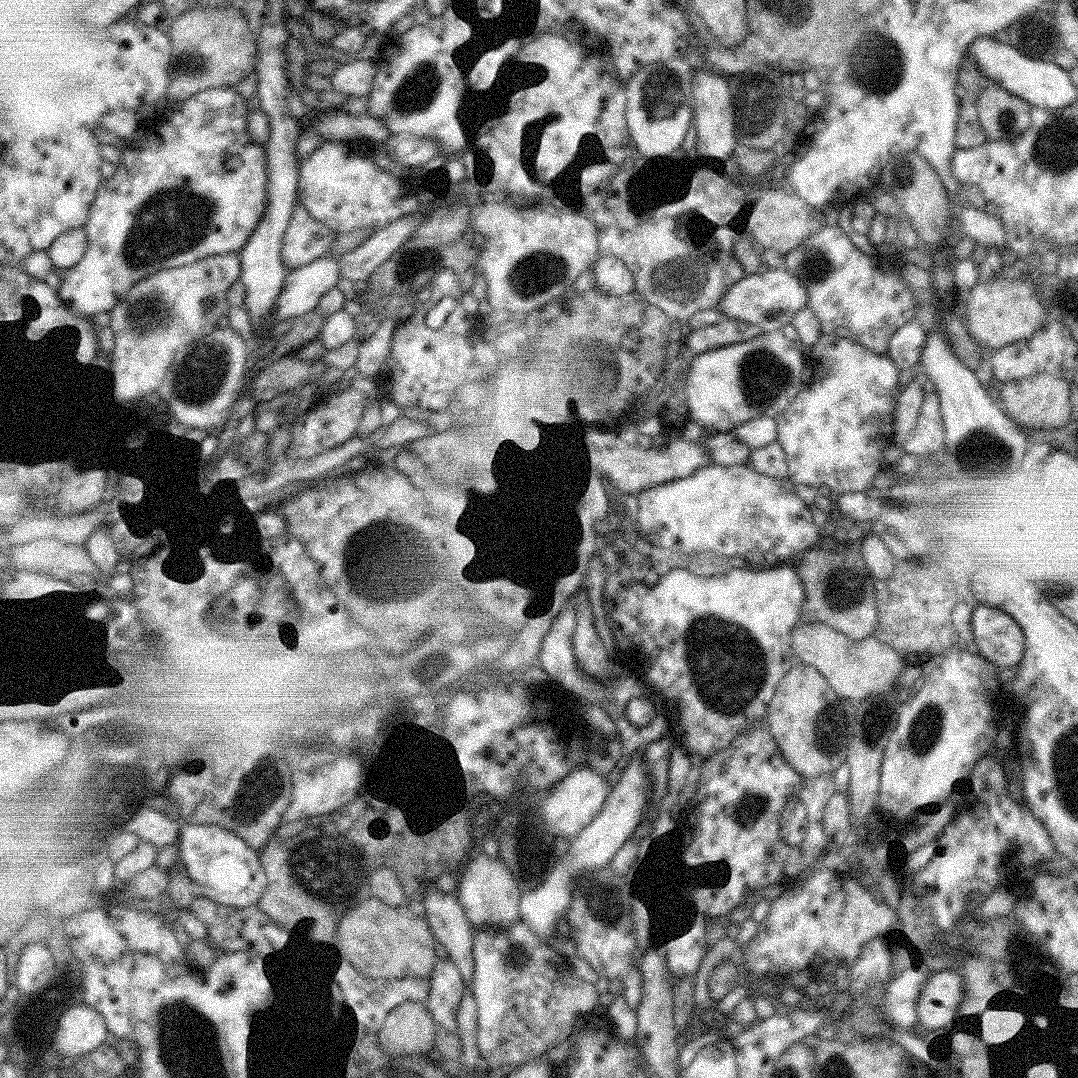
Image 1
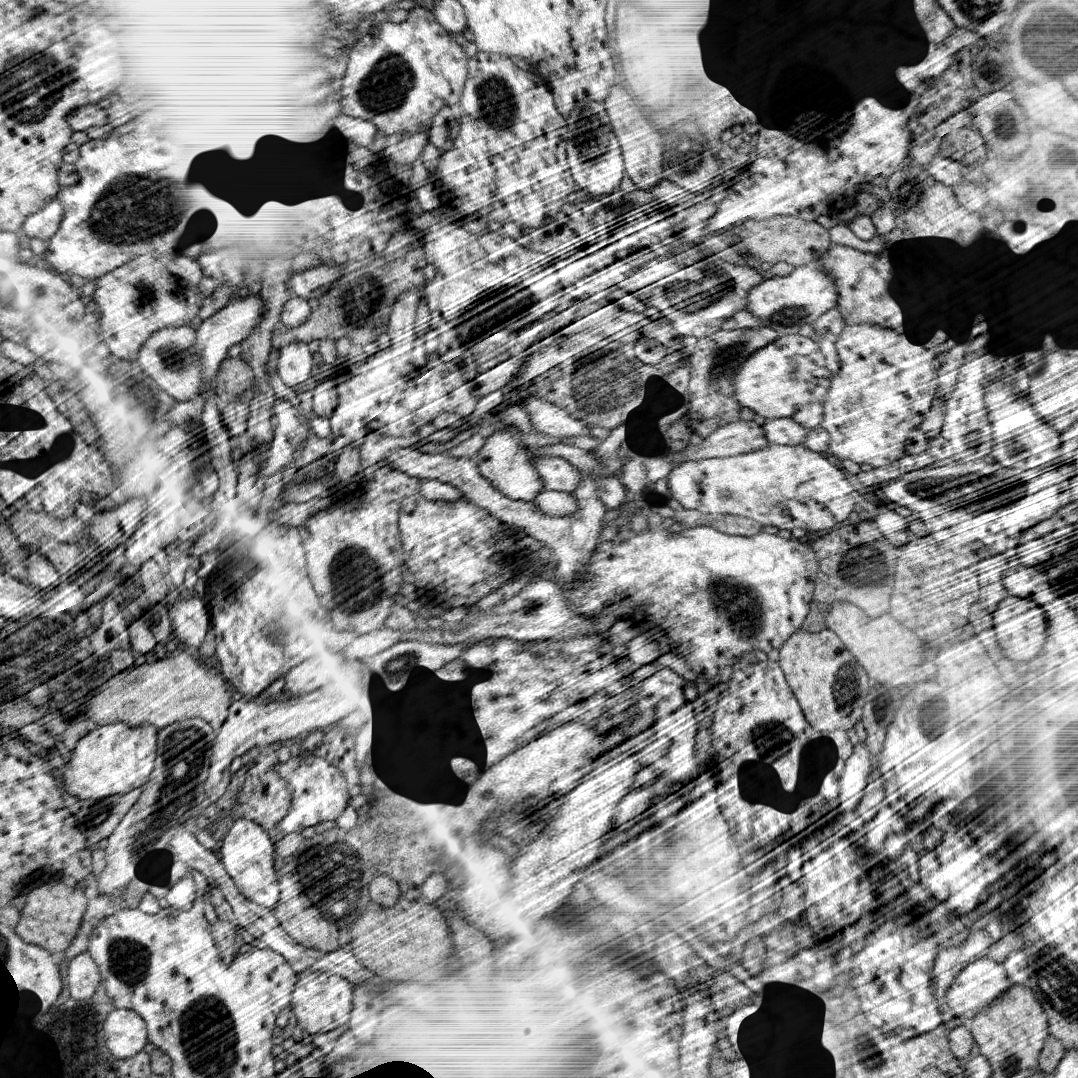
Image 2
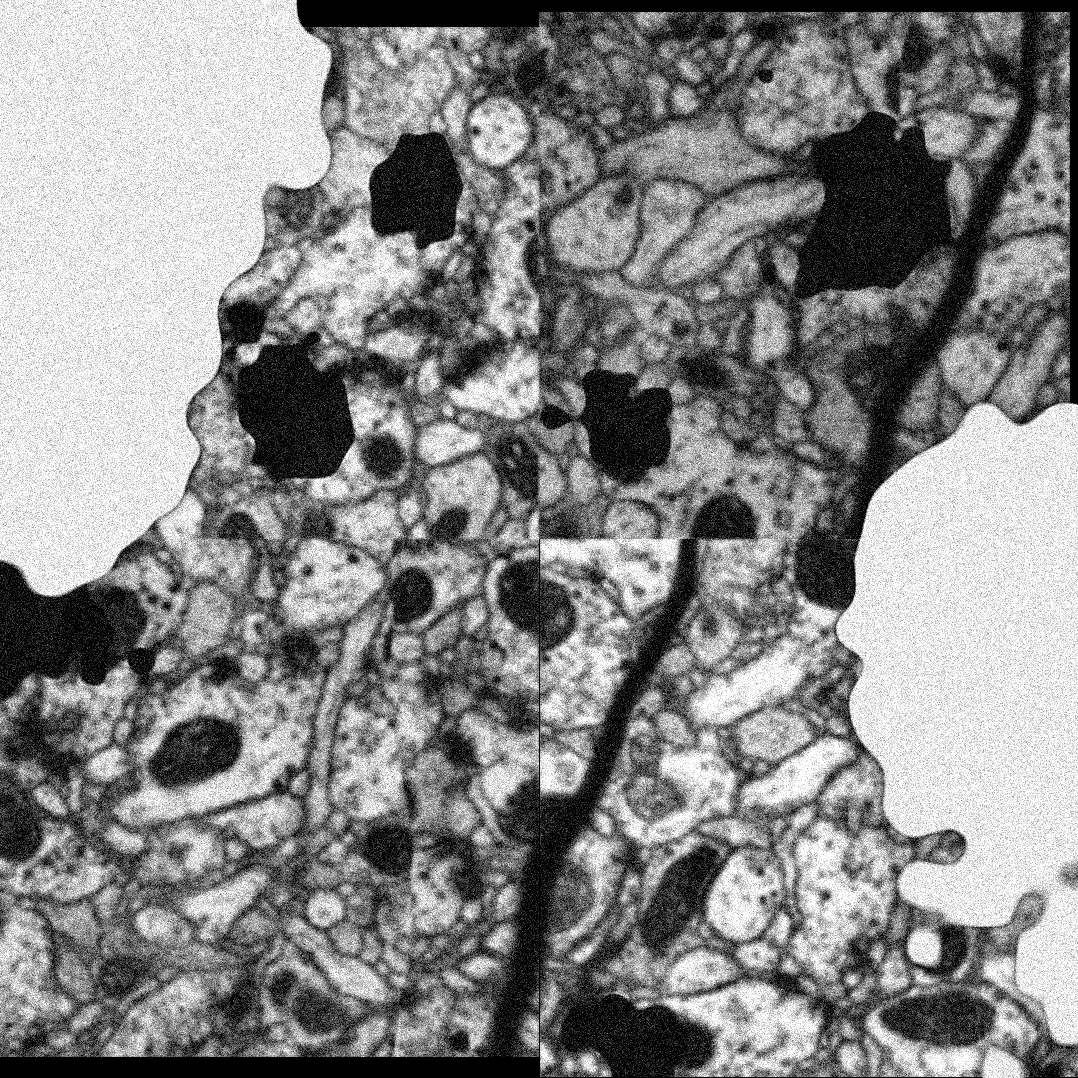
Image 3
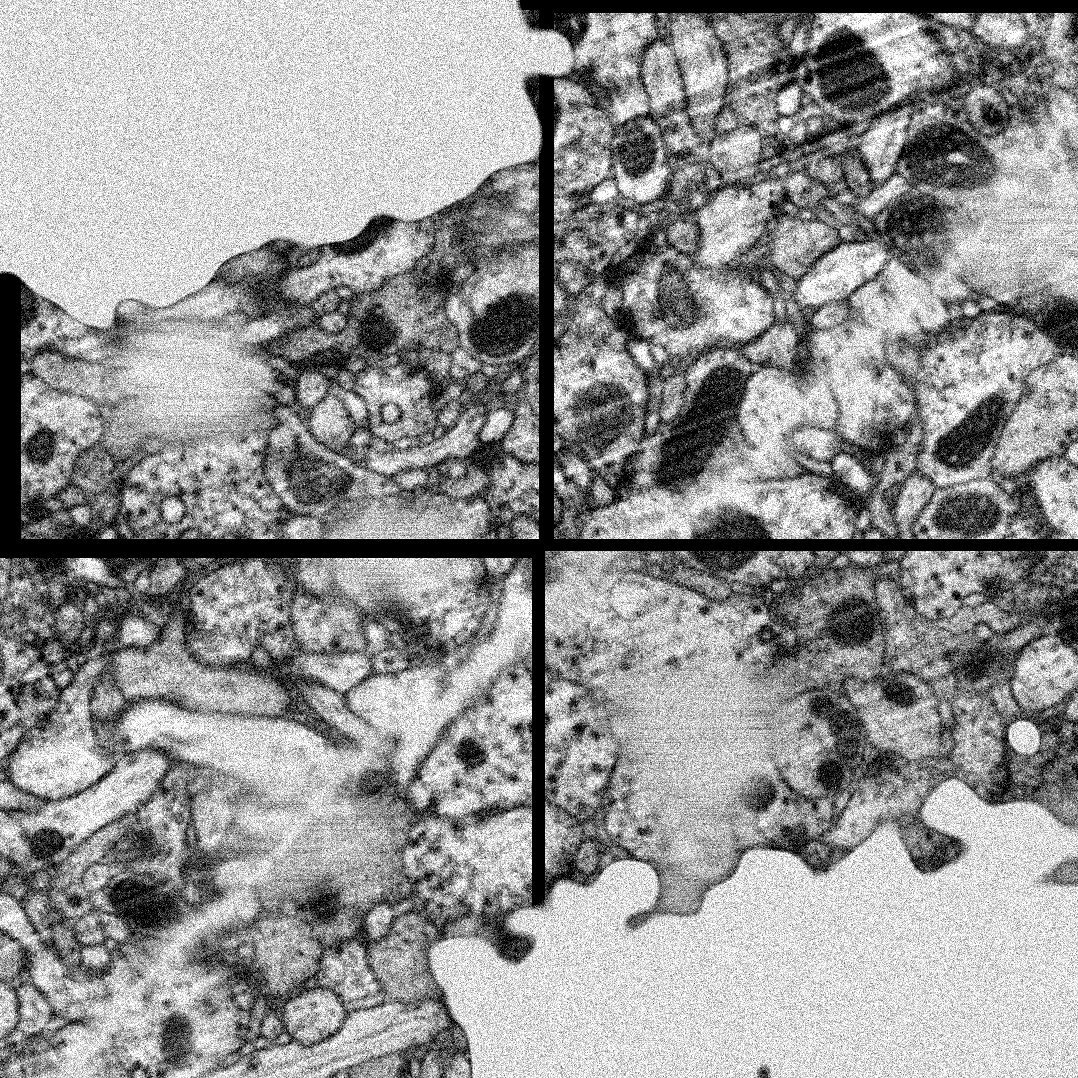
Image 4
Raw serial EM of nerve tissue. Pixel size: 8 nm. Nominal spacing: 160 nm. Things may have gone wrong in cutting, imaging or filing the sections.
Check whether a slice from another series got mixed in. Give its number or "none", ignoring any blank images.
none

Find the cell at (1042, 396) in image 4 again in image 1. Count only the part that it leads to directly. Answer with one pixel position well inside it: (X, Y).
(1042, 403)

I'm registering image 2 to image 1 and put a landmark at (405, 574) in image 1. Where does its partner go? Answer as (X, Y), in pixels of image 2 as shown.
(379, 587)

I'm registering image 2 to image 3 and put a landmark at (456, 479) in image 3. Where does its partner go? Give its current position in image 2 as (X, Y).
(1005, 1026)

